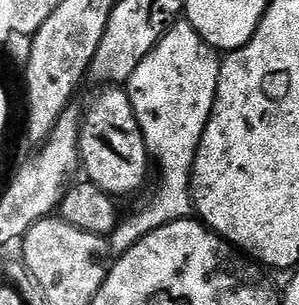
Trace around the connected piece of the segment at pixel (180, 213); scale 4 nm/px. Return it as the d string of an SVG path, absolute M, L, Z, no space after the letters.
M177 20L176 24L171 25L162 35L162 39L150 51L150 55L146 55L146 59L142 59L142 63L138 63L138 67L134 71L134 75L130 75L126 82L126 92L130 99L130 107L134 107L134 119L138 119L138 127L142 131L142 139L148 148L148 155L151 164L154 166L154 177L156 173L156 186L152 189L152 194L148 197L148 202L141 209L136 209L128 218L121 220L115 227L112 233L109 233L106 238L106 249L113 258L126 255L126 251L130 251L130 247L134 247L134 243L138 243L146 235L153 233L158 227L166 227L175 221L187 221L193 216L194 206L192 204L192 168L194 167L194 159L198 155L198 147L202 135L206 131L206 123L212 114L212 108L216 102L216 92L218 91L218 79L220 78L220 66L222 57L215 49L211 49L202 39L202 35L198 35L198 31L194 31L194 27L188 20Z

